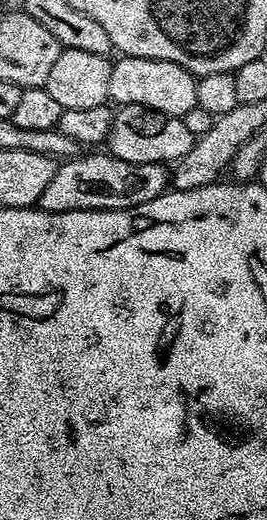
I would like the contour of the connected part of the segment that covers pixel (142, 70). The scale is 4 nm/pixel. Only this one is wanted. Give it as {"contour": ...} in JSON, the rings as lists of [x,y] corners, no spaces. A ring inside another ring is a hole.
{"contour":[[[121,55],[111,69],[109,98],[117,105],[143,105],[164,115],[182,117],[197,105],[197,79],[183,65],[147,57]]]}

